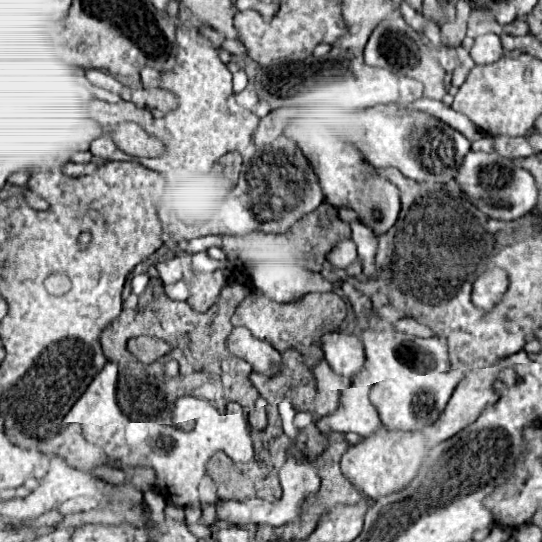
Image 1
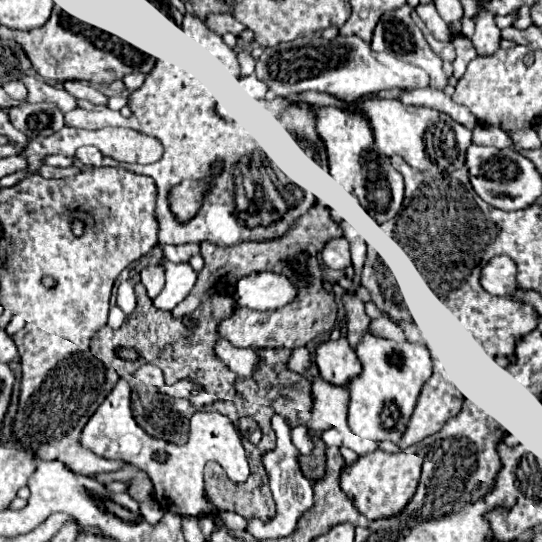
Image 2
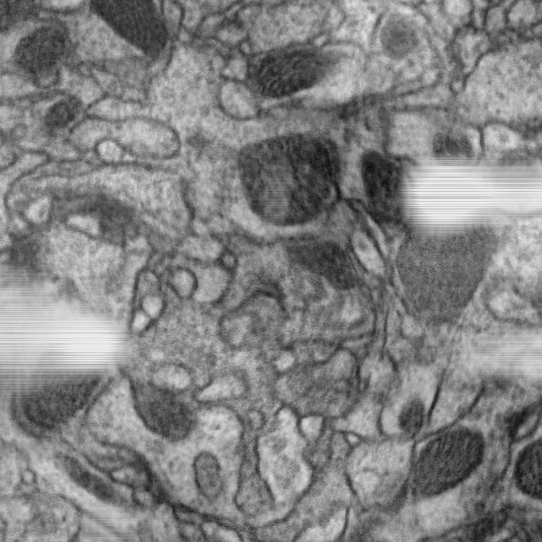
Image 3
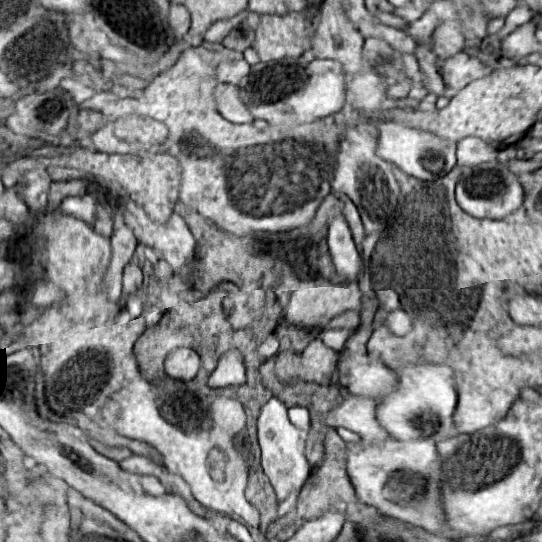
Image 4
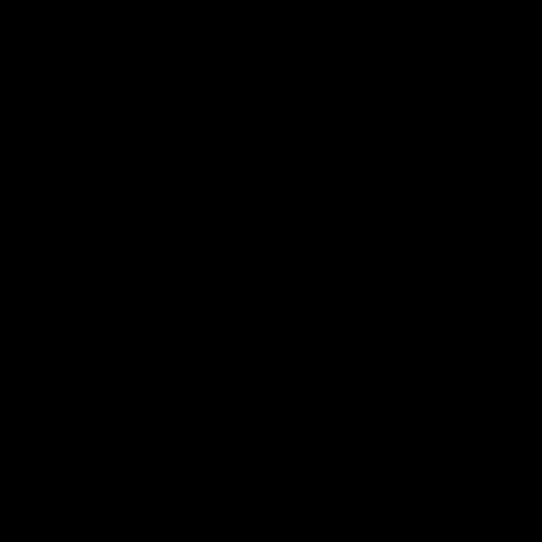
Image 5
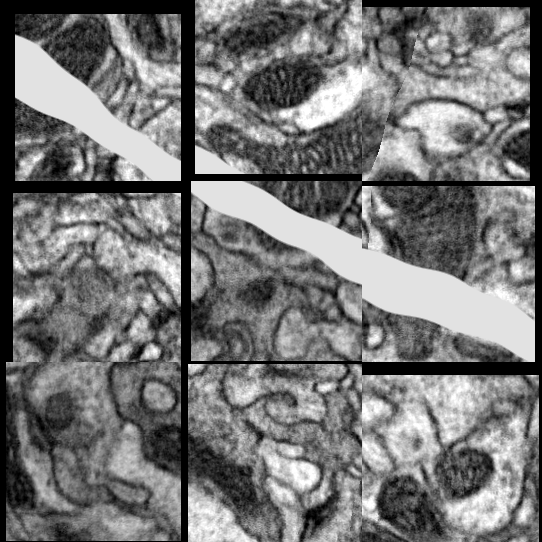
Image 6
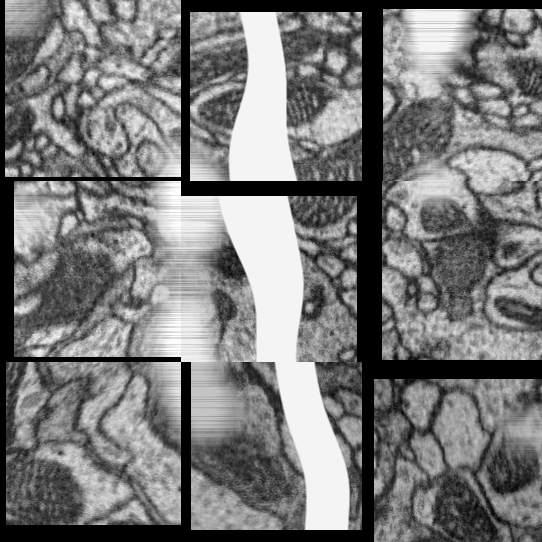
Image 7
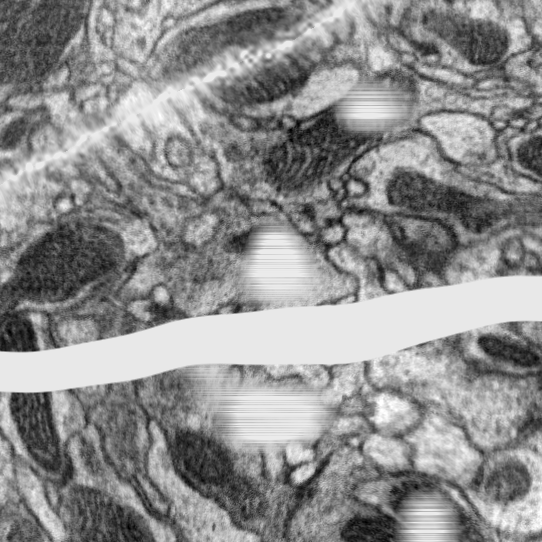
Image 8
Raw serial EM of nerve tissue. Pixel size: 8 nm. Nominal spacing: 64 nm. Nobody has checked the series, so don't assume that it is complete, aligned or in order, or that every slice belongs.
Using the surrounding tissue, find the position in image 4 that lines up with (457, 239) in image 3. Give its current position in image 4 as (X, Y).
(430, 239)

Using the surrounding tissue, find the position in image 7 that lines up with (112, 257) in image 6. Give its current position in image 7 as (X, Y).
(104, 221)

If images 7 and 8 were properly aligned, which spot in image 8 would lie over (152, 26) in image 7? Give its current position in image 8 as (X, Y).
(161, 16)

